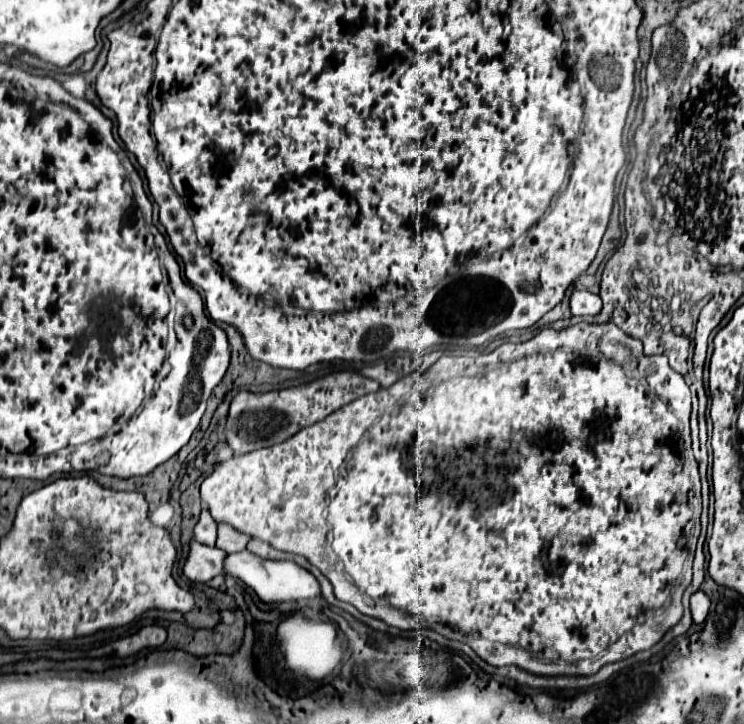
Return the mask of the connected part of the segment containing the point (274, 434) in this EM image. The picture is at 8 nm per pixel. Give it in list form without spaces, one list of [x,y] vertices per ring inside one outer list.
[[[340,371],[328,377],[322,377],[318,381],[312,381],[308,385],[290,387],[284,391],[270,391],[270,393],[242,391],[234,397],[230,405],[230,413],[226,421],[226,441],[236,455],[244,455],[248,451],[284,443],[286,439],[294,437],[300,429],[326,419],[328,415],[342,409],[350,401],[356,401],[358,397],[366,393],[374,393],[378,389],[380,389],[378,381],[372,381],[358,373]]]

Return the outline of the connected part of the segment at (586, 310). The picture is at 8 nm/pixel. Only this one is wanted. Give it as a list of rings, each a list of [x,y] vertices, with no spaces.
[[[574,291],[570,297],[570,309],[574,317],[594,317],[602,309],[602,299],[588,291]]]

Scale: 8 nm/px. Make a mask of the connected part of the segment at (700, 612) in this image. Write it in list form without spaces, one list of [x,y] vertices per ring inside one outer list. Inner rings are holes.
[[[698,591],[692,595],[690,599],[690,609],[692,609],[692,619],[696,625],[702,625],[704,619],[708,617],[708,611],[710,611],[710,599],[706,597],[706,593]]]

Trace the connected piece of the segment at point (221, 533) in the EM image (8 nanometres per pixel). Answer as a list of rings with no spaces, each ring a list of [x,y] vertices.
[[[218,525],[218,541],[216,541],[218,549],[226,553],[238,553],[246,549],[248,541],[250,541],[248,535],[232,529],[230,525]]]

